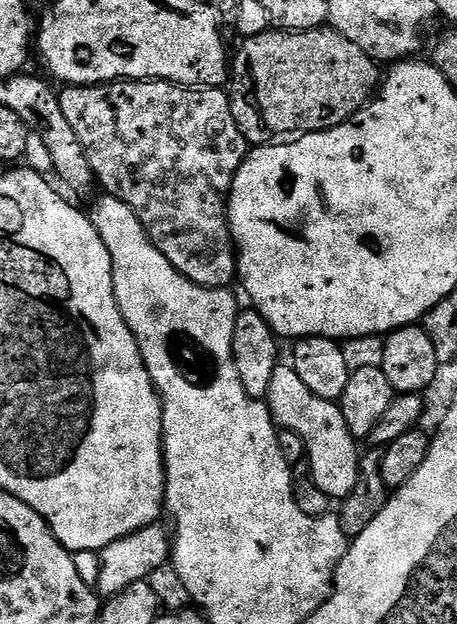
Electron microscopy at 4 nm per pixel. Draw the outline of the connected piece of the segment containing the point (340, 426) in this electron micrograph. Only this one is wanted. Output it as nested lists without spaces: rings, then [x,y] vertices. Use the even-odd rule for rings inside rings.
[[[288,363],[276,365],[274,377],[270,377],[266,402],[277,428],[297,434],[304,443],[306,463],[312,466],[312,482],[322,489],[322,493],[326,493],[328,500],[344,500],[360,476],[361,452],[356,451],[358,440],[350,433],[339,402],[310,393],[310,389],[306,389],[306,381],[302,381],[302,377],[298,377],[297,371]]]

